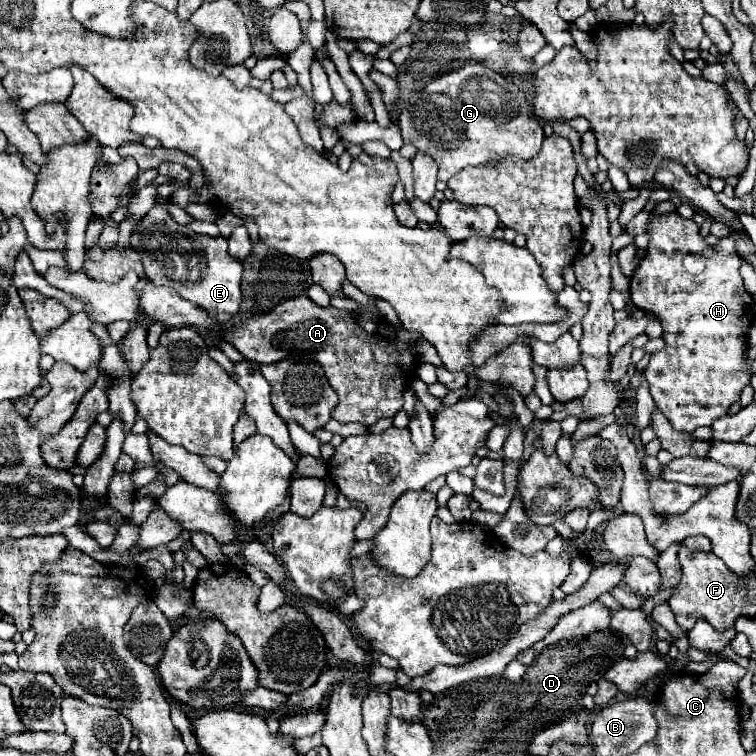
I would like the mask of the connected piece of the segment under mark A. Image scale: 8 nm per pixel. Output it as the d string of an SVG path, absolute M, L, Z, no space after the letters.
M297 296L277 304L263 316L227 328L225 340L247 360L259 364L273 364L281 358L305 352L321 364L329 384L339 394L339 406L335 406L333 418L343 424L361 422L371 426L381 418L393 418L403 408L403 388L411 384L419 370L419 354L411 342L423 338L421 334L387 322L375 304L363 306L363 312L353 312L333 306L321 308L309 296Z

